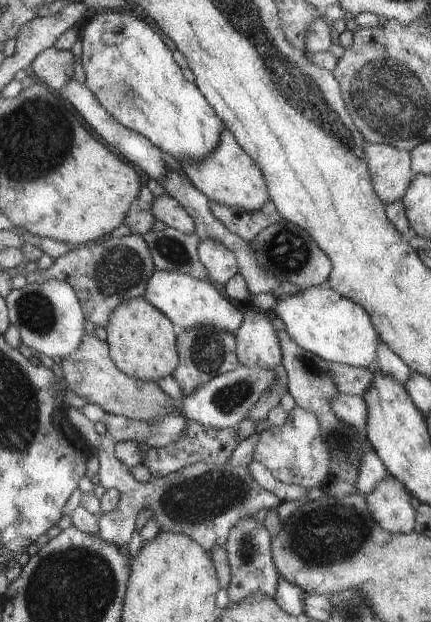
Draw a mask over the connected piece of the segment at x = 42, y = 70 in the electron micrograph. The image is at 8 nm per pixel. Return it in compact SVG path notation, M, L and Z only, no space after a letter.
M49 47L31 65L38 80L60 92L65 84L73 79L73 63L71 50L62 51Z

